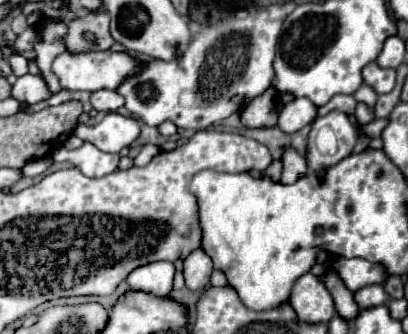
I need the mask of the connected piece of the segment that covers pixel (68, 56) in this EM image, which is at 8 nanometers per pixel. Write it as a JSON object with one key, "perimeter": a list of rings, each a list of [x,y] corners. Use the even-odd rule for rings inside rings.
{"perimeter":[[[105,50],[105,52],[63,52],[61,56],[55,58],[51,70],[53,74],[59,78],[59,84],[63,90],[87,90],[87,92],[95,92],[95,90],[115,90],[115,86],[119,86],[119,82],[123,82],[123,78],[127,78],[127,74],[135,74],[135,70],[139,70],[139,66],[143,66],[143,62],[139,58],[133,58],[127,52],[113,52],[113,50]]]}

